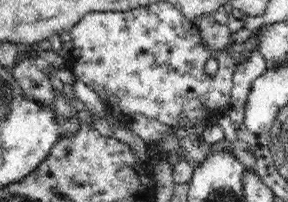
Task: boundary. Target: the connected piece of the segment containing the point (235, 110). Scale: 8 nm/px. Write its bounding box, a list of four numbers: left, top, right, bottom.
[225,48,268,129]

